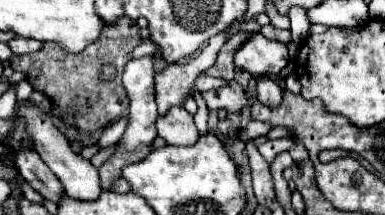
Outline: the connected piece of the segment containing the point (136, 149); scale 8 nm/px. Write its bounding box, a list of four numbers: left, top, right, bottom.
[98,55,158,189]

